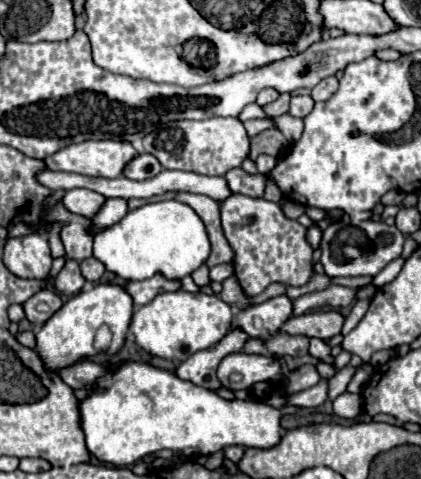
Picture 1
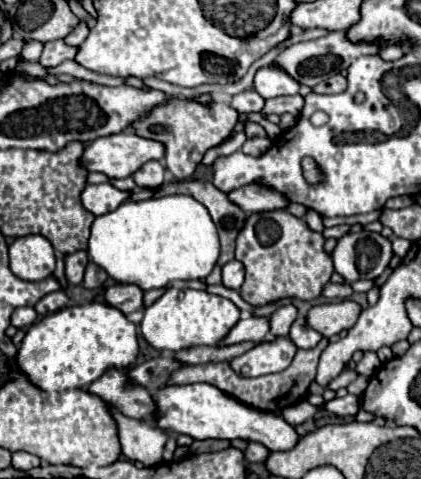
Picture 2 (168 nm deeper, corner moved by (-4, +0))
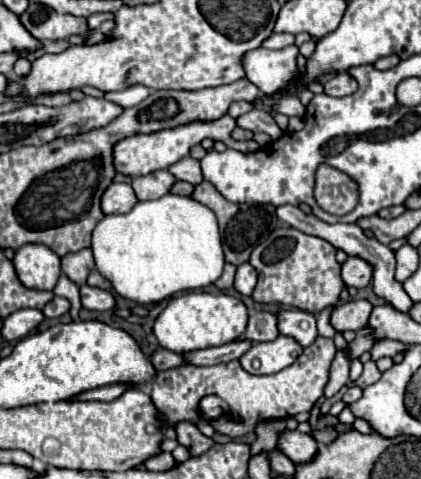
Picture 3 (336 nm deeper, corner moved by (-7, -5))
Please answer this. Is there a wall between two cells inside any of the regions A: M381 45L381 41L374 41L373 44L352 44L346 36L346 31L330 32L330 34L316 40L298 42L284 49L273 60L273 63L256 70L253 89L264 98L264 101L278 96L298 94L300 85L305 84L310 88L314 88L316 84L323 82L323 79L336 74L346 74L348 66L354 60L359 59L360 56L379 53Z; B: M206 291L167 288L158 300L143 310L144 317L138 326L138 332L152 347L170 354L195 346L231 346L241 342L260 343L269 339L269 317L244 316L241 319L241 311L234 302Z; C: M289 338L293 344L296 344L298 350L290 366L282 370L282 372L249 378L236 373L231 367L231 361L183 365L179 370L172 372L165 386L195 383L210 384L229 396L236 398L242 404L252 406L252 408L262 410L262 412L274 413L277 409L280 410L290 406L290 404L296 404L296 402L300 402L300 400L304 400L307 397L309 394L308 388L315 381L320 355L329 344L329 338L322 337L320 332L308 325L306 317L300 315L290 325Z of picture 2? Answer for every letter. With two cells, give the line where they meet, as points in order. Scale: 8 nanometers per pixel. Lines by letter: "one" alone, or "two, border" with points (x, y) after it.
A: two, border (273, 63), (277, 63), (300, 84)
B: two, border (240, 318), (228, 331), (219, 344)
C: two, border (322, 337), (313, 347), (298, 349)

